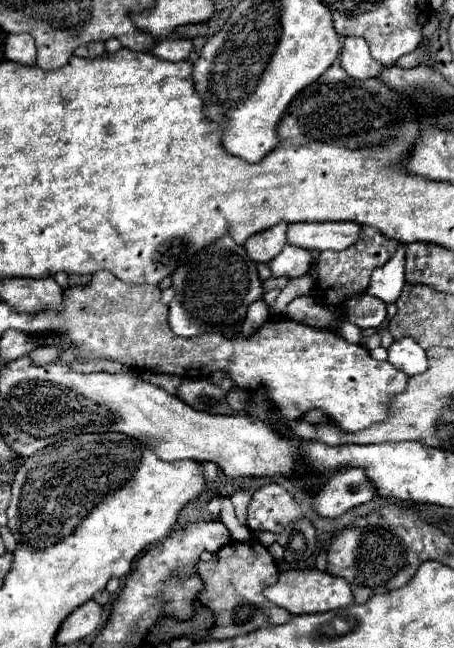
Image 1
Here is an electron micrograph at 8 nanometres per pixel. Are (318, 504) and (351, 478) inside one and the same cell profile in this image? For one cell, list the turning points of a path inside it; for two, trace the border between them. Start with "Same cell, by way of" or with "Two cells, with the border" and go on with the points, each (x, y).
Same cell, by way of (329, 488)

